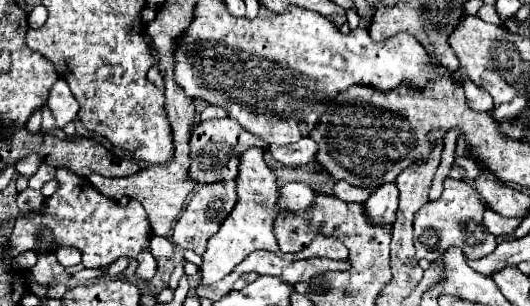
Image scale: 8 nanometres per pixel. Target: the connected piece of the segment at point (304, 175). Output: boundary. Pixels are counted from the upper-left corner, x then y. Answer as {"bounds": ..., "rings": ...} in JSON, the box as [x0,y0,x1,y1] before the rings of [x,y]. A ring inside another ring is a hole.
{"bounds":[271,160,335,190],"rings":[[[271,160],[271,168],[277,174],[279,186],[283,186],[285,182],[305,182],[311,188],[317,188],[317,190],[325,190],[325,188],[335,186],[329,178],[329,174],[317,162],[309,162],[309,164],[299,166],[299,168],[285,168],[277,160]]]}

